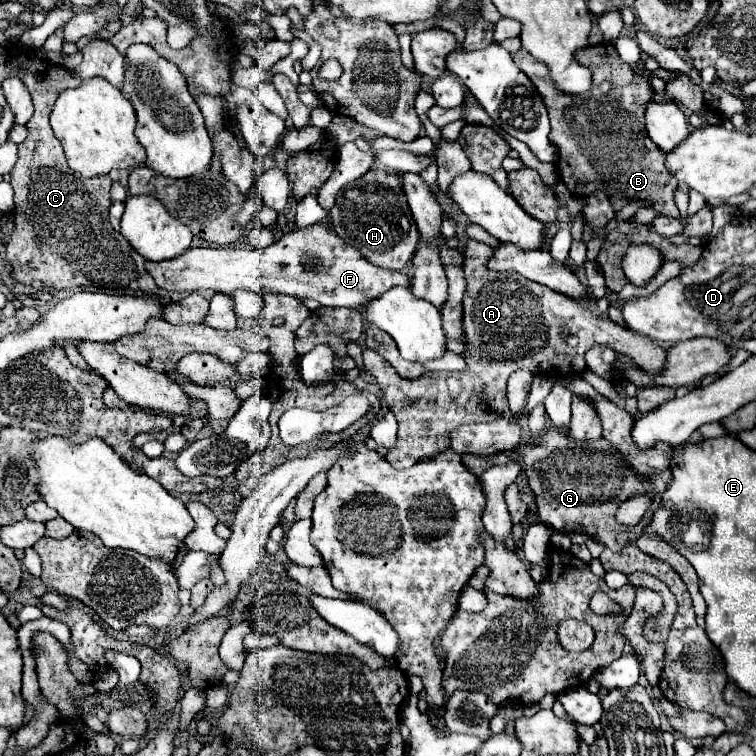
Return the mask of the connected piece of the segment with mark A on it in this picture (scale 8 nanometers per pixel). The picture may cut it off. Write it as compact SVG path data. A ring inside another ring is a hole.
M470 240L466 244L466 252L464 252L464 262L462 262L462 270L466 276L466 294L464 294L464 318L462 318L462 330L464 330L464 338L462 344L466 346L464 350L464 362L466 362L466 370L462 372L426 372L422 376L422 380L418 382L409 382L396 374L396 371L388 360L384 360L380 354L372 352L372 350L364 350L364 366L368 368L370 374L374 374L378 378L378 384L383 392L384 403L390 407L398 422L398 442L396 446L386 454L386 460L390 466L404 470L410 468L412 464L430 458L432 454L438 454L442 450L448 448L448 440L450 440L450 432L454 428L458 428L460 424L470 424L470 422L488 422L488 420L514 420L512 412L508 410L508 400L506 400L506 382L508 376L518 370L530 370L532 374L546 374L554 376L554 378L566 378L578 372L578 376L586 370L586 362L584 362L584 354L592 348L592 346L608 346L612 348L616 354L624 356L626 360L634 362L636 366L640 364L640 368L644 368L644 372L662 372L664 364L666 364L666 350L662 344L650 340L644 334L626 330L618 324L614 324L608 318L602 318L598 314L592 314L590 310L586 310L584 304L550 290L548 286L536 284L524 276L520 276L518 272L496 272L490 270L486 266L488 262L488 252L492 252L490 246ZM424 422L430 424L430 428L424 428Z

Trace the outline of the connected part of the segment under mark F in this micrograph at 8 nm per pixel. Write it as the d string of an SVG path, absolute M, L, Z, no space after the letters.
M320 220L308 228L296 228L294 221L289 221L287 229L280 240L264 250L190 248L188 252L172 260L148 262L146 270L160 288L170 292L196 292L204 288L228 296L232 296L236 290L250 290L256 294L282 292L296 298L314 298L322 306L332 308L362 308L364 302L380 296L384 290L400 284L410 284L408 276L404 276L402 272L380 272L380 268L372 268L372 264L366 264L356 248L344 244L334 230L328 230L326 220Z

